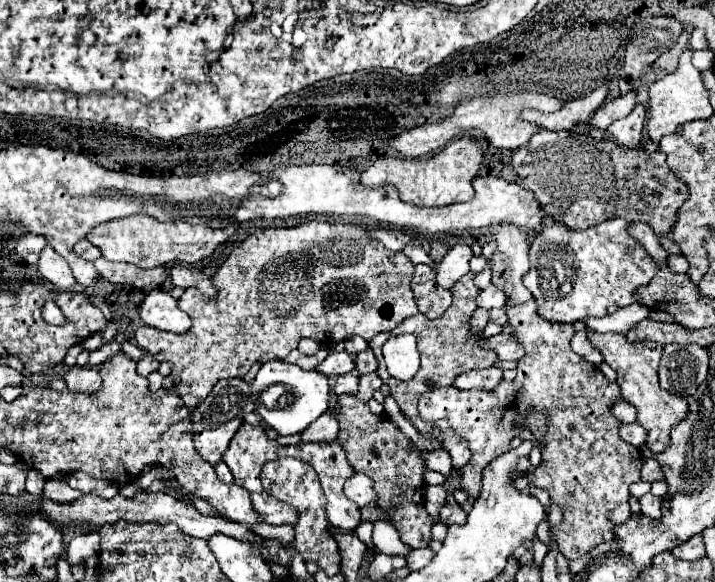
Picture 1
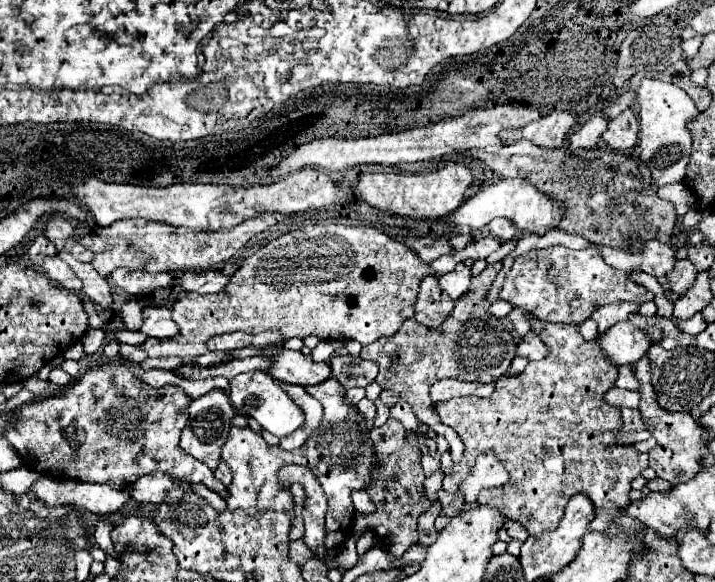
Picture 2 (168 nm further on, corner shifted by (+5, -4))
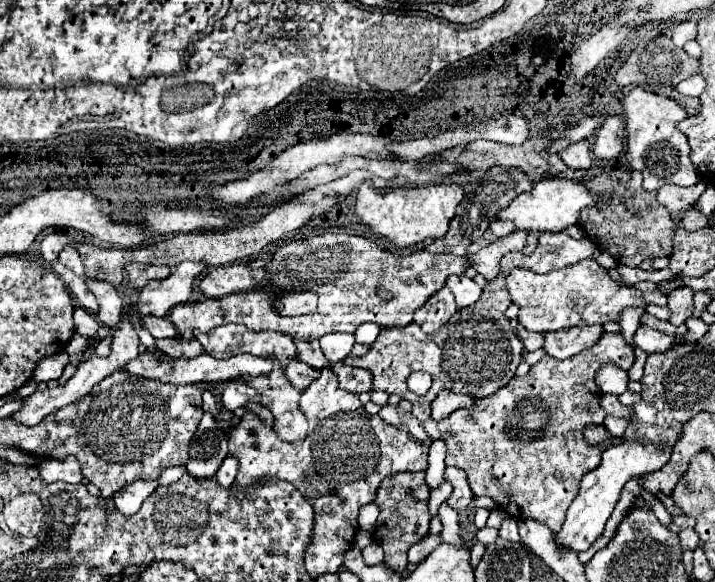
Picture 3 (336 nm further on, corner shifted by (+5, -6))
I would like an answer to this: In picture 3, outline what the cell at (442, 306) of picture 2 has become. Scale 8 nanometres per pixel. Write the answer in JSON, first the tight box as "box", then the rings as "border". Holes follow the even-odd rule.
{"box":[415,288,457,334],"border":[[[441,288],[437,294],[433,294],[417,312],[415,312],[415,324],[421,326],[427,334],[439,330],[443,324],[449,322],[449,318],[457,312],[457,304],[453,300],[453,294],[449,288]]]}

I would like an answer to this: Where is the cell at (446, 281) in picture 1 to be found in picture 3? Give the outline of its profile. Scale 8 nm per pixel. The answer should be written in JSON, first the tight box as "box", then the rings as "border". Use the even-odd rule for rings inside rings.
{"box":[447,276,483,308],"border":[[[449,276],[447,286],[451,288],[451,292],[455,296],[455,304],[459,308],[465,308],[465,306],[471,306],[473,302],[477,302],[481,298],[481,292],[483,292],[481,286],[475,284],[467,276]]]}

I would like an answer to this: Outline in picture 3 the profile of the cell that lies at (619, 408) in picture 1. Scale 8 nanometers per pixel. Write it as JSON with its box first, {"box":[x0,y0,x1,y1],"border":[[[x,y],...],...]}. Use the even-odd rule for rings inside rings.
{"box":[595,364,629,394],"border":[[[605,364],[603,368],[597,370],[595,374],[595,384],[599,386],[599,390],[605,394],[623,394],[627,390],[627,382],[629,382],[629,376],[625,370],[621,370],[619,366],[615,364]]]}

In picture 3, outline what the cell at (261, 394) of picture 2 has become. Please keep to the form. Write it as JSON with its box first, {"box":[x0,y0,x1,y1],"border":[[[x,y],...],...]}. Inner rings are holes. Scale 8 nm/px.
{"box":[221,382,257,410],"border":[[[229,382],[221,394],[221,404],[225,406],[225,410],[235,410],[235,408],[241,408],[245,406],[247,402],[253,400],[257,392],[253,392],[253,388],[249,388],[247,384],[241,384],[241,382]]]}

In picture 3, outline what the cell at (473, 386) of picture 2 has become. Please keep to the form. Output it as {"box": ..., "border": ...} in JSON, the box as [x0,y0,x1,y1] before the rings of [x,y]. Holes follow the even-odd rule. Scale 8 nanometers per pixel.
{"box":[431,390,475,422],"border":[[[443,390],[437,394],[437,398],[431,404],[431,416],[439,422],[449,416],[449,412],[455,412],[459,408],[469,408],[475,402],[475,398],[465,394],[455,394],[449,390]]]}

